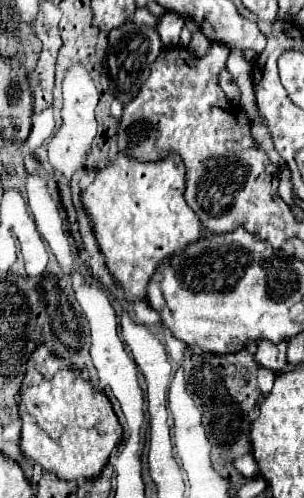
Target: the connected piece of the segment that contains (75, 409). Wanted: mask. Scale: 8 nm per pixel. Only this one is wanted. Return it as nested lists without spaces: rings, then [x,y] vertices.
[[[39,345],[27,359],[27,371],[21,385],[19,417],[23,421],[19,445],[21,445],[21,451],[27,455],[27,459],[33,463],[39,463],[43,471],[57,473],[57,477],[69,479],[69,481],[75,481],[79,477],[81,479],[97,477],[101,469],[107,465],[111,451],[123,439],[123,427],[107,395],[101,393],[101,389],[93,387],[89,381],[85,381],[79,371],[65,365],[63,359],[59,359],[47,349],[47,345]]]

